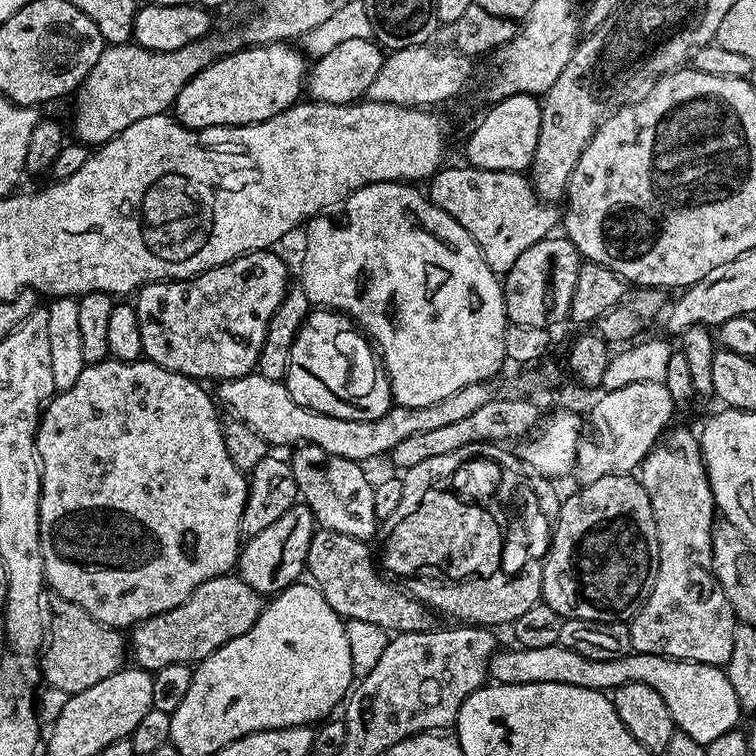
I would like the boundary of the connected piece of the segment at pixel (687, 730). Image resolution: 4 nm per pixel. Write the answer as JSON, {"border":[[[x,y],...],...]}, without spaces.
{"border":[[[560,643],[538,649],[511,647],[505,652],[504,649],[497,650],[488,664],[489,677],[497,684],[565,684],[607,693],[630,682],[642,682],[654,686],[654,690],[662,694],[662,702],[666,702],[677,729],[705,746],[714,742],[714,738],[722,738],[722,734],[733,731],[742,717],[734,686],[730,686],[723,667],[639,654],[629,654],[617,660],[591,660],[582,658],[582,654],[574,654],[574,650],[566,650]]]}

